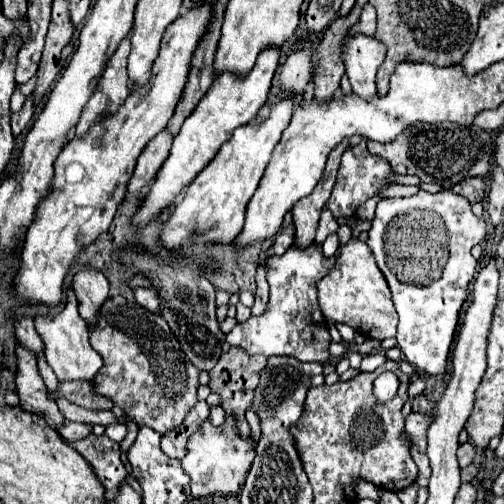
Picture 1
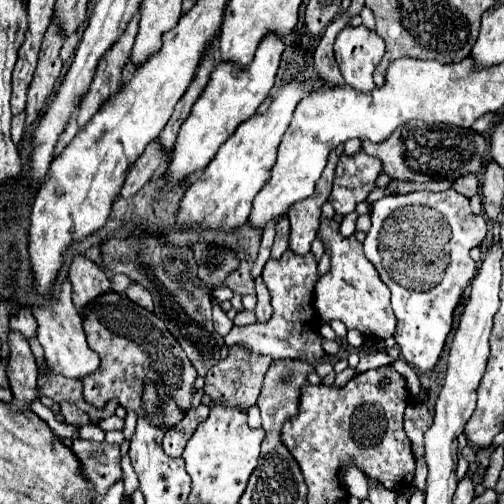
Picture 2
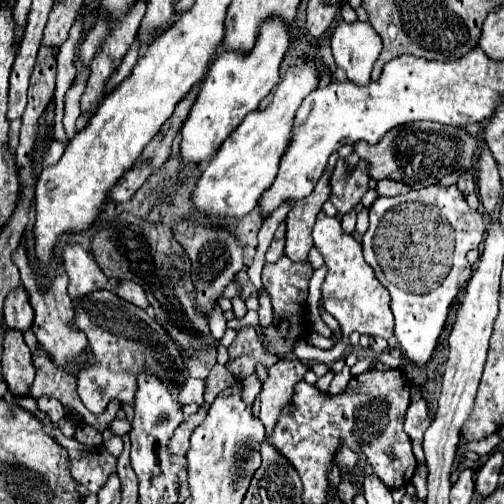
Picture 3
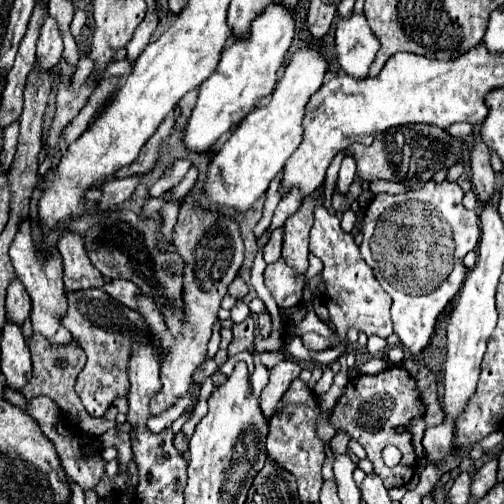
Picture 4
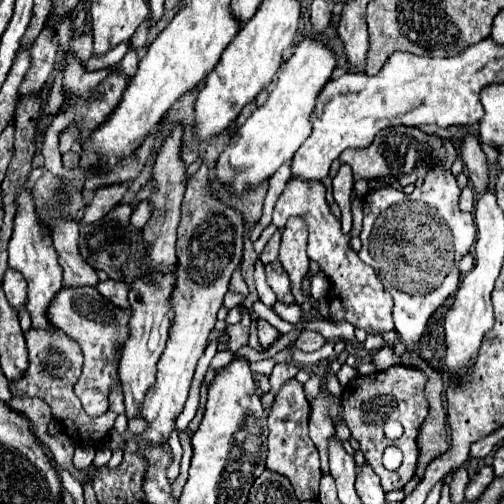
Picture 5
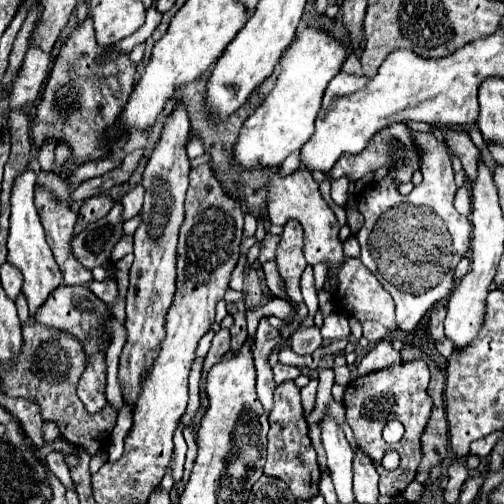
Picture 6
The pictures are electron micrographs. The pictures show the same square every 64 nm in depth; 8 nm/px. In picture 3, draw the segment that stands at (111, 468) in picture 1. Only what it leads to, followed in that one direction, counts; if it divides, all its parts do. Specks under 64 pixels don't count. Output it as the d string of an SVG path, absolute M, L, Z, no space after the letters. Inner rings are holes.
M58 418L54 420L54 426L56 426L52 430L54 440L62 448L66 448L66 452L70 456L72 478L78 484L82 484L88 492L98 494L102 490L102 486L108 482L110 474L116 472L118 458L112 456L104 444L94 446L94 448L86 448L76 438L66 438L58 428Z

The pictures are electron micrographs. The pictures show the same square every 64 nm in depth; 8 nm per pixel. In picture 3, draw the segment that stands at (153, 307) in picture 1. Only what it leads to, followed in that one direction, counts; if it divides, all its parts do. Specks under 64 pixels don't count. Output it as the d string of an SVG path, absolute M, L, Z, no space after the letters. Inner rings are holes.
M124 280L124 282L120 284L120 288L118 288L116 294L118 294L120 298L136 304L138 308L144 308L144 310L146 310L146 308L150 306L150 304L148 304L148 298L146 298L146 292L144 292L138 284L134 284L134 282L130 282L130 280Z

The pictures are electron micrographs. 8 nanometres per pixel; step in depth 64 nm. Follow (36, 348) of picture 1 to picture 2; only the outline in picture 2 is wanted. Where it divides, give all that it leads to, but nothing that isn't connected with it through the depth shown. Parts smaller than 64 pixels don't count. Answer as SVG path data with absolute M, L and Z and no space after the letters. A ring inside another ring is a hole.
M20 308L20 310L10 318L10 328L12 328L14 332L24 334L26 340L34 338L34 336L36 336L36 320L34 320L30 308Z

